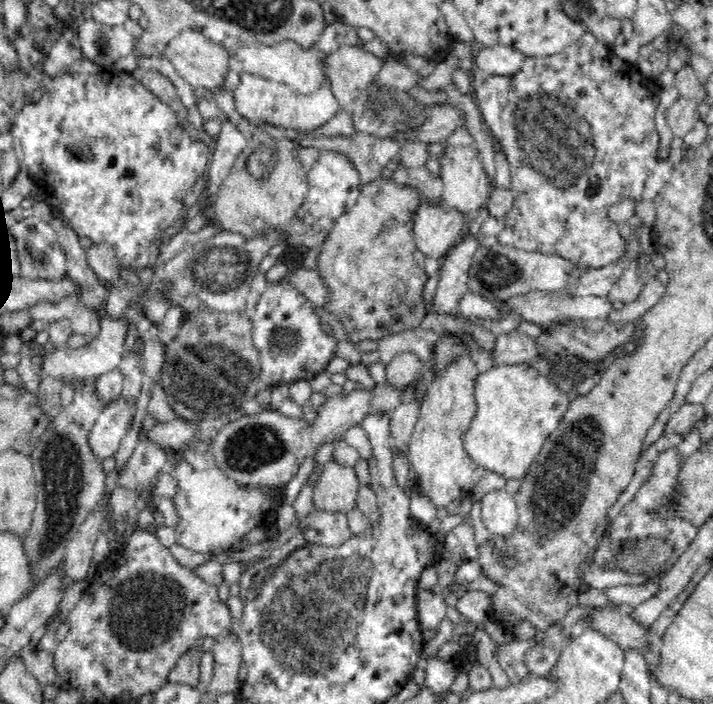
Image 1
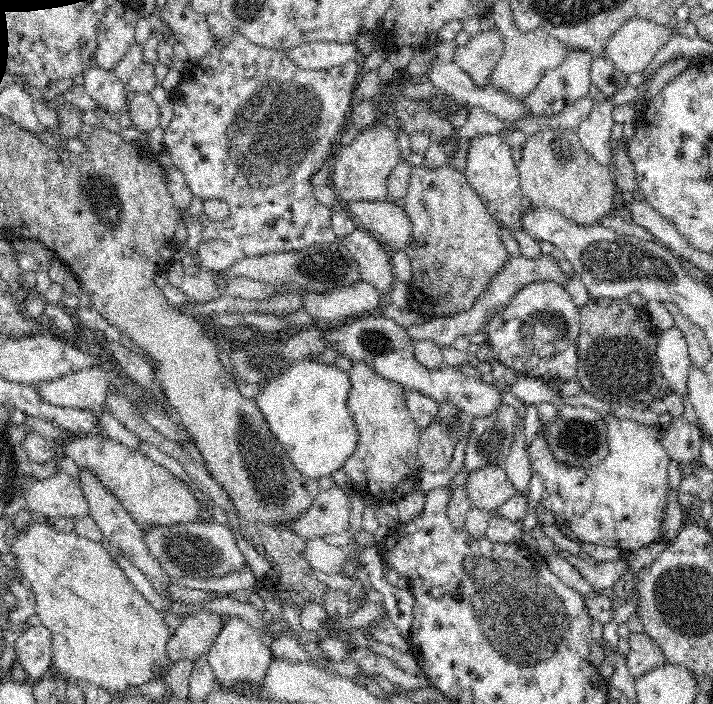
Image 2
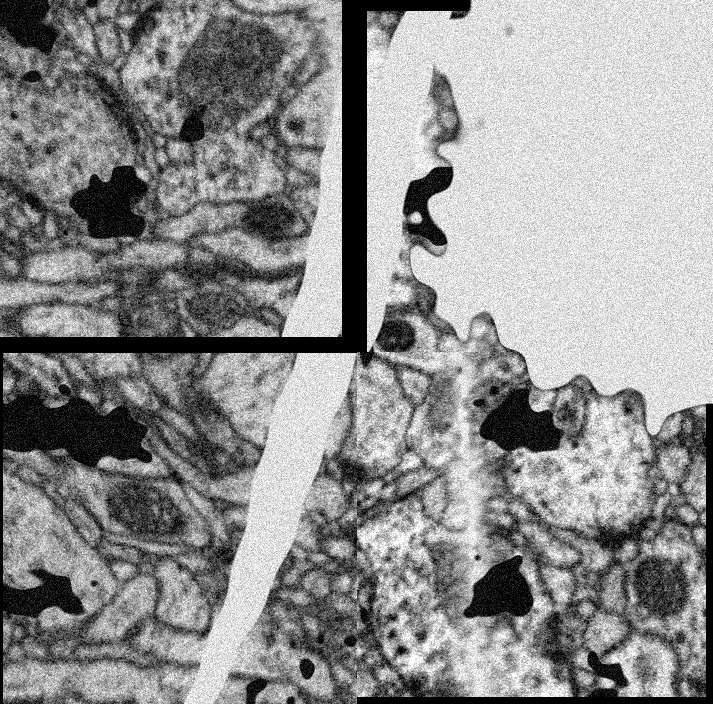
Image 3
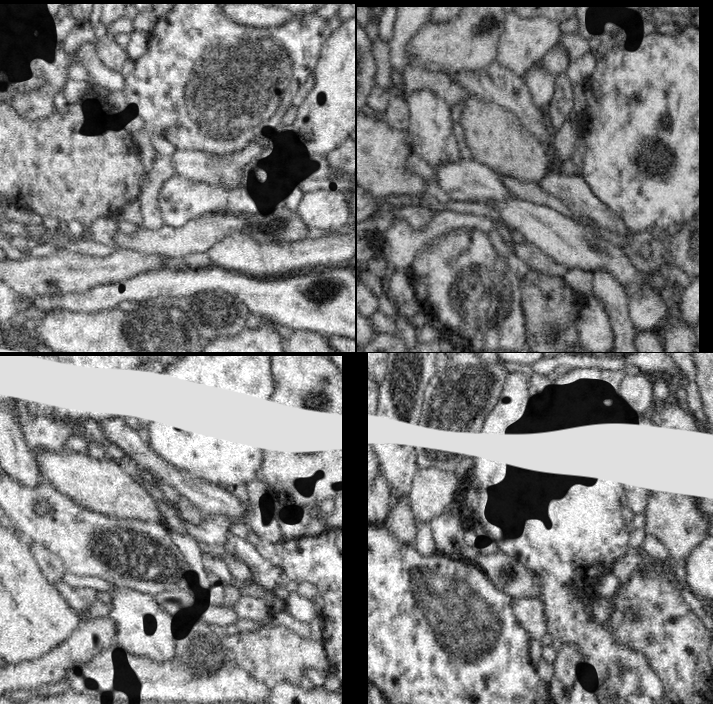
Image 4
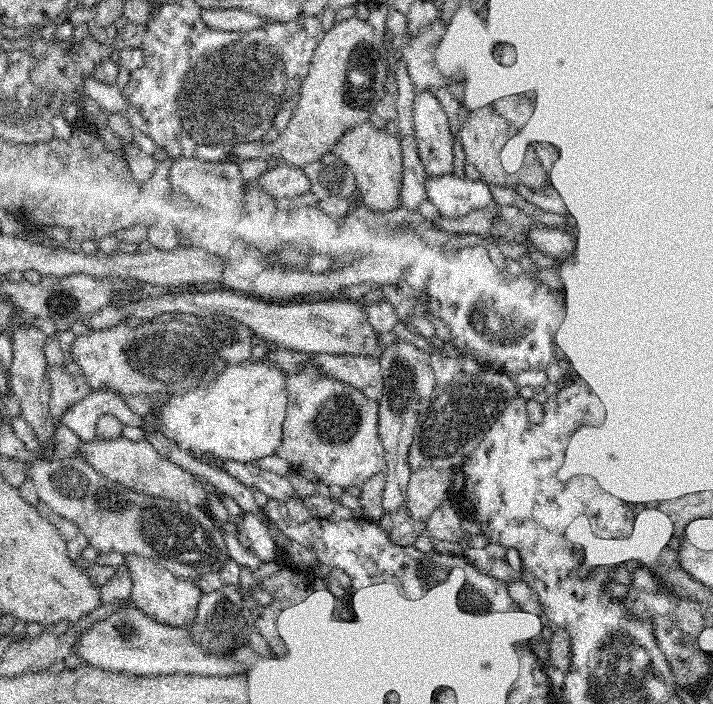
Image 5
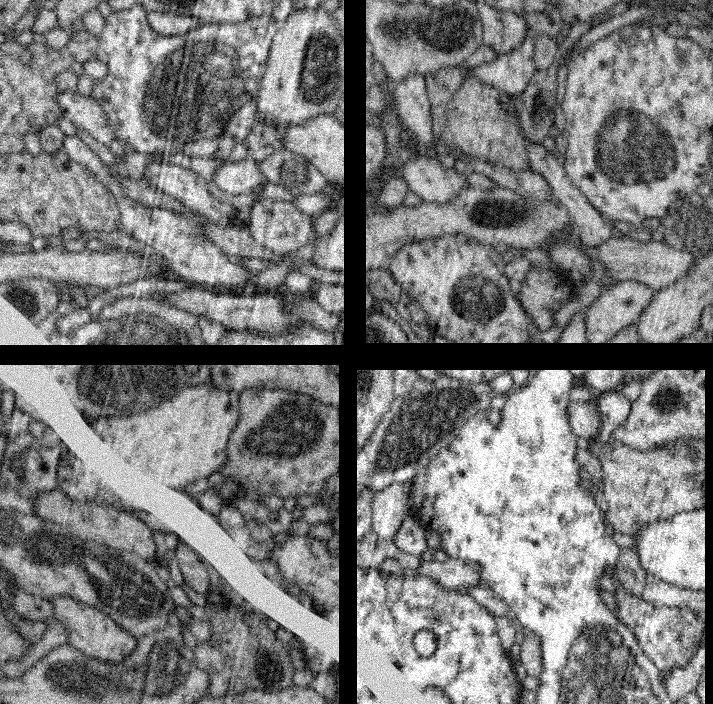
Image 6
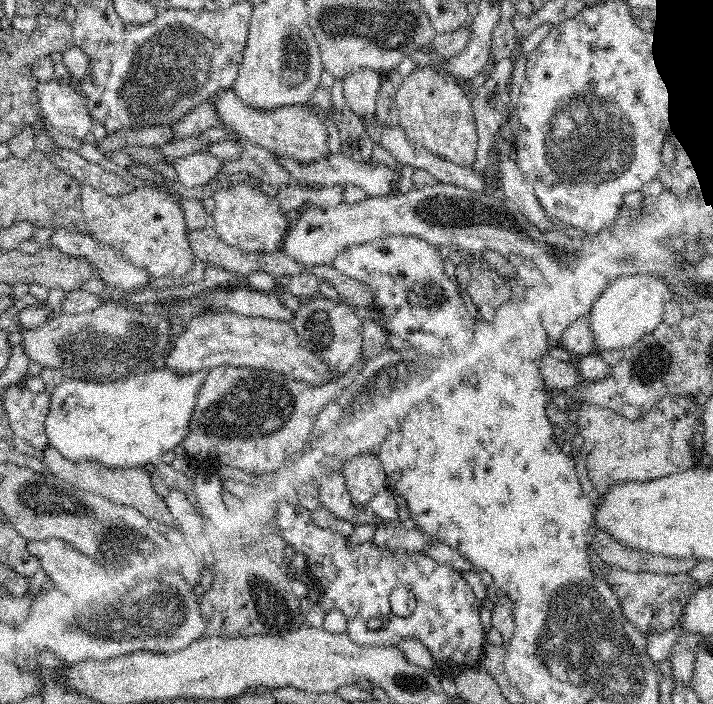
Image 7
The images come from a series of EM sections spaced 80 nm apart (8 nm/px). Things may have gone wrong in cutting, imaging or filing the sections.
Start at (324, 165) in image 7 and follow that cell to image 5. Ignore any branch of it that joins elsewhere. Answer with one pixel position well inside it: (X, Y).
(454, 197)

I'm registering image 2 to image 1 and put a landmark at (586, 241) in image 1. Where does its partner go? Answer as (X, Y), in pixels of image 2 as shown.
(242, 237)

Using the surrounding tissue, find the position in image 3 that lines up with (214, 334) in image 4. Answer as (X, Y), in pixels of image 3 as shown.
(210, 329)

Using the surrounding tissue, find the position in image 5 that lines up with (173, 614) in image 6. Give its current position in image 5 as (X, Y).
(232, 576)

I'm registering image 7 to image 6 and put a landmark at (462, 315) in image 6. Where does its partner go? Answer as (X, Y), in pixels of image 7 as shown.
(408, 310)

